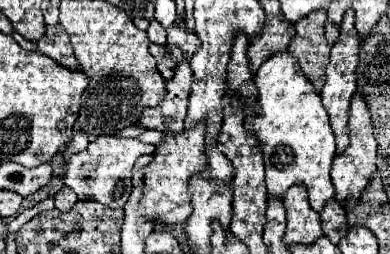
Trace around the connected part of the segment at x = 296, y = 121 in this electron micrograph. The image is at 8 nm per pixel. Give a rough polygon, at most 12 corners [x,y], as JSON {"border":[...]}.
{"border":[[288,51],[256,71],[268,195],[334,197],[336,141]]}

